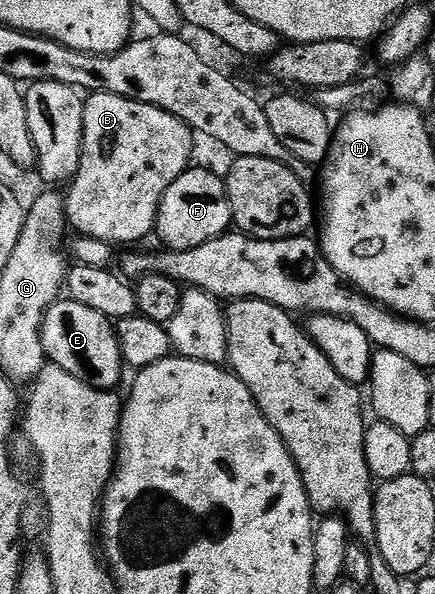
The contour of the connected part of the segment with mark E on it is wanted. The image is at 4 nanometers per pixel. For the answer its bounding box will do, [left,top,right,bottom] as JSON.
[41,299,125,390]

